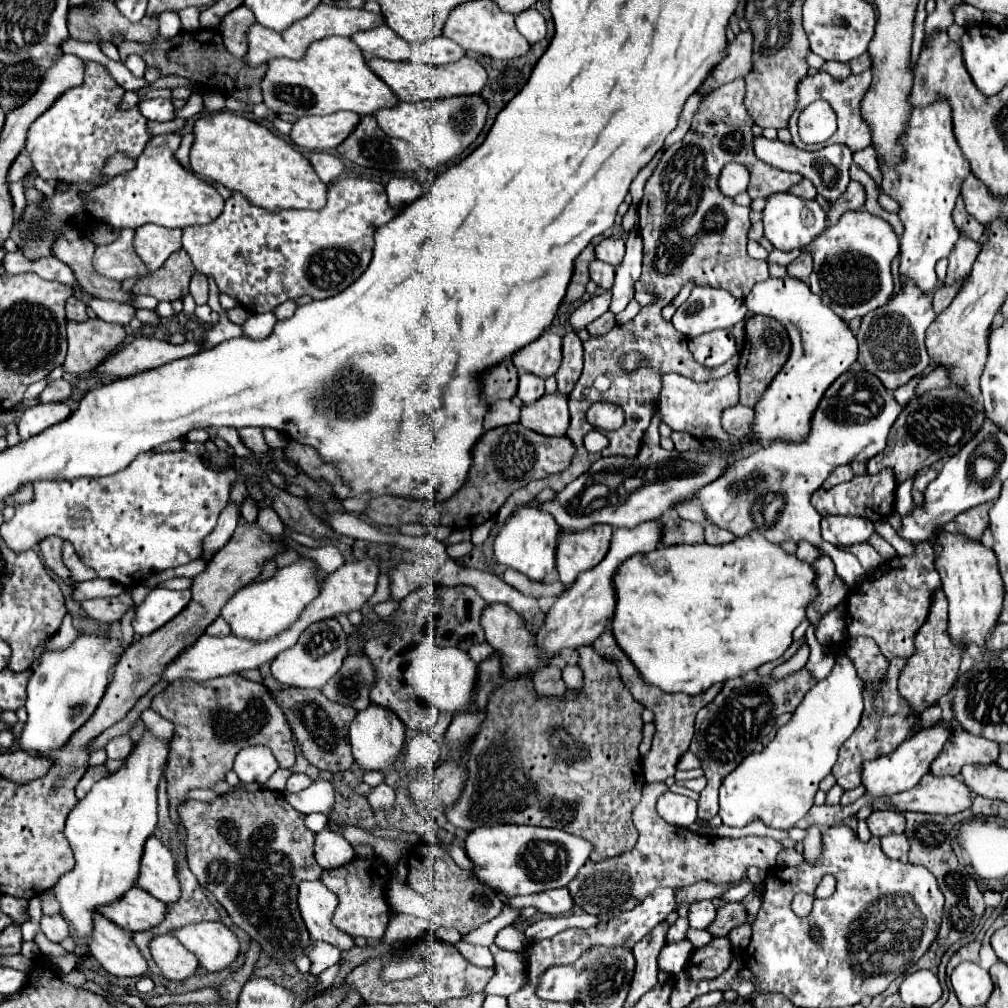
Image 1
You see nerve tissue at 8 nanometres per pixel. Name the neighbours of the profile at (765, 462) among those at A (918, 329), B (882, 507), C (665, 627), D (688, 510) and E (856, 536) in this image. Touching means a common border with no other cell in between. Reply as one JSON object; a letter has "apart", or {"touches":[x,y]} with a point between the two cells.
{"A":{"touches":[878,378]},"B":{"touches":[813,505]},"C":{"touches":[760,534]},"D":{"touches":[702,509]},"E":{"touches":[820,531]}}

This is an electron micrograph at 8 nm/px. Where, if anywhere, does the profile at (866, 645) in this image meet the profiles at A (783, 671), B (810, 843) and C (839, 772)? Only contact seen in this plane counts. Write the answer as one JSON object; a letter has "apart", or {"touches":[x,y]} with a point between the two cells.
{"A":"apart","B":"apart","C":{"touches":[882,676]}}

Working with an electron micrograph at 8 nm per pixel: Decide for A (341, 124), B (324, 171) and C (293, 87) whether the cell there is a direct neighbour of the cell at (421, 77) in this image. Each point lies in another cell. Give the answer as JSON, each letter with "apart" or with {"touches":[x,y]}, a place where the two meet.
{"A":"apart","B":"apart","C":{"touches":[382,79]}}

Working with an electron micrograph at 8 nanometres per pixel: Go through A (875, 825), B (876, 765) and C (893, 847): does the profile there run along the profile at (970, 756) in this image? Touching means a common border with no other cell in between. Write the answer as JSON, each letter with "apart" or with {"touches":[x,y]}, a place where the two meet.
{"A":"apart","B":{"touches":[942,746]},"C":"apart"}

